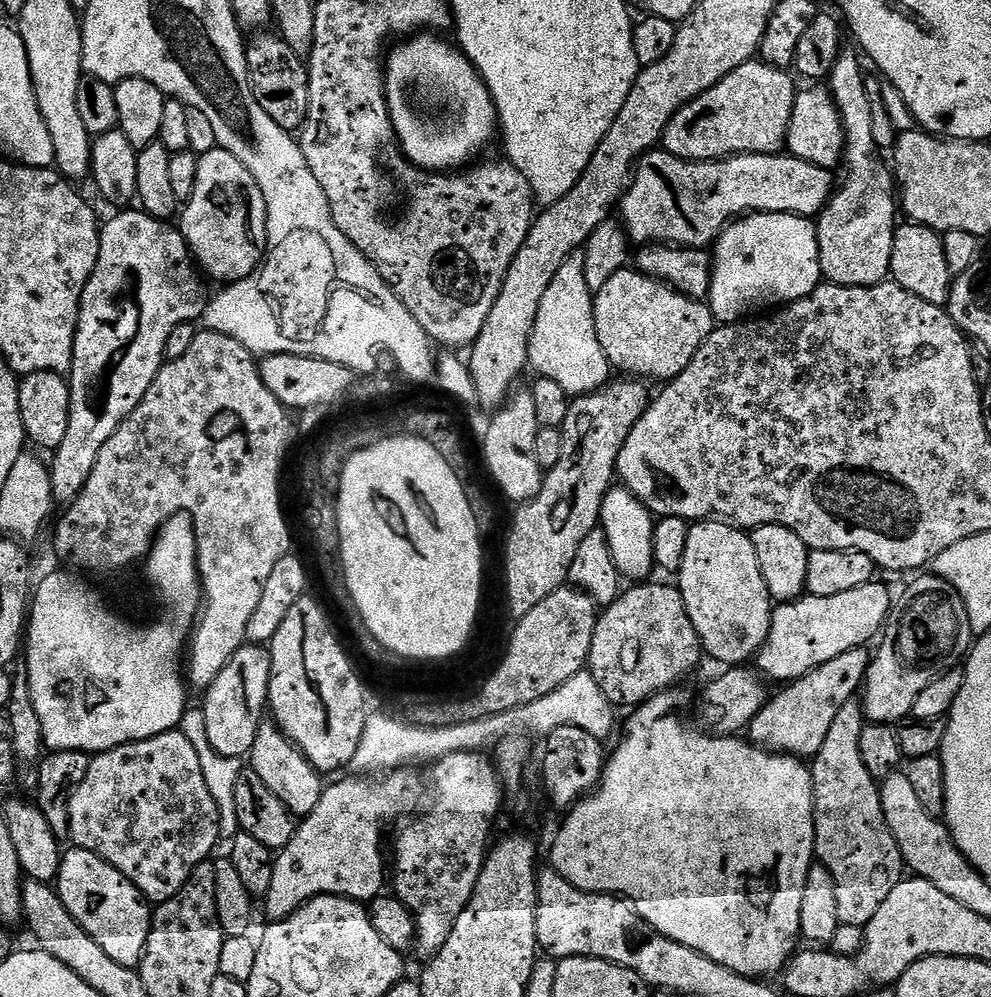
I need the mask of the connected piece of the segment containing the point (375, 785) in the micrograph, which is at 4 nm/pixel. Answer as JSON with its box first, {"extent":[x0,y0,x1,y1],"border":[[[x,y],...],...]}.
{"extent":[262,770,420,921],"border":[[[392,770],[383,778],[356,778],[329,783],[318,806],[297,823],[296,833],[286,847],[275,853],[274,878],[270,890],[262,897],[269,921],[284,920],[306,902],[319,896],[344,896],[348,900],[371,902],[384,888],[384,827],[391,820],[404,816],[420,800],[420,780],[412,770]]]}

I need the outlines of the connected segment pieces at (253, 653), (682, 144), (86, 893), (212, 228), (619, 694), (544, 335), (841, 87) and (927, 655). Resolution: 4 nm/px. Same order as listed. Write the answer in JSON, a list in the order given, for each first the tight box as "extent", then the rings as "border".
[{"extent":[202,643,272,758],"border":[[[245,643],[222,666],[222,674],[203,693],[202,707],[206,714],[206,734],[214,750],[226,758],[247,757],[254,746],[254,738],[266,716],[270,666],[272,657],[267,647]]]},{"extent":[663,58,798,160],"border":[[[756,58],[738,66],[738,70],[726,74],[722,82],[706,90],[706,94],[676,111],[664,131],[663,151],[683,160],[722,160],[730,156],[771,156],[779,153],[788,139],[792,107],[798,91],[797,81],[788,75],[785,69],[774,68]]]},{"extent":[54,848,153,968],"border":[[[72,848],[63,853],[54,887],[78,926],[82,926],[82,930],[86,930],[86,934],[90,934],[90,938],[94,938],[114,962],[122,962],[127,968],[139,965],[150,934],[153,909],[121,872],[86,850]]]},{"extent":[178,146,268,282],"border":[[[219,146],[199,157],[198,182],[194,182],[194,194],[179,213],[178,227],[192,251],[195,263],[205,273],[208,271],[214,279],[224,280],[220,282],[235,282],[247,278],[260,267],[268,250],[268,215],[262,190],[258,182],[254,182],[250,170],[246,170],[246,166],[242,166],[242,162],[234,158],[234,154]]]},{"extent":[586,582,702,706],"border":[[[640,582],[632,589],[621,591],[620,596],[609,608],[599,613],[594,642],[590,642],[590,654],[586,665],[591,672],[594,682],[602,686],[602,694],[614,706],[632,704],[639,706],[647,702],[659,692],[666,692],[677,687],[676,683],[687,672],[696,668],[696,663],[702,657],[700,639],[694,630],[694,622],[690,622],[690,614],[686,614],[684,599],[679,587],[668,584],[648,584]]]},{"extent":[528,251,610,398],"border":[[[583,251],[575,252],[558,270],[558,274],[554,274],[554,282],[550,282],[550,287],[546,289],[528,346],[528,363],[531,371],[536,371],[537,377],[545,376],[550,378],[550,382],[558,382],[558,386],[562,386],[562,390],[566,390],[572,398],[598,390],[610,380],[610,365],[602,350],[602,342],[598,342],[593,299],[594,293],[590,286],[586,286]]]},{"extent":[815,51,898,288],"border":[[[841,51],[826,81],[844,127],[844,177],[841,180],[839,177],[832,199],[820,213],[815,226],[823,279],[851,288],[869,288],[885,283],[890,276],[890,254],[898,227],[898,200],[894,195],[894,176],[889,165],[885,161],[884,165],[876,157],[878,149],[866,94],[866,70],[860,65],[861,57],[853,52]]]},{"extent":[862,574,974,726],"border":[[[928,574],[917,575],[917,580],[895,597],[879,641],[880,649],[871,657],[864,676],[862,703],[865,717],[871,723],[896,726],[907,721],[914,702],[918,702],[918,694],[939,676],[953,671],[974,643],[970,618],[958,590],[938,575],[924,575]]]}]

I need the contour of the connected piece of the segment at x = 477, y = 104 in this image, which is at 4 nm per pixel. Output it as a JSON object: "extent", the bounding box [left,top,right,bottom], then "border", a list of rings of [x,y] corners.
{"extent":[384,35,498,173],"border":[[[413,35],[387,53],[384,95],[404,157],[425,172],[447,173],[471,165],[495,136],[497,139],[498,121],[490,90],[476,67],[459,47],[451,48],[436,36]]]}

